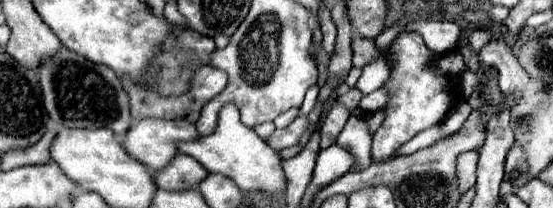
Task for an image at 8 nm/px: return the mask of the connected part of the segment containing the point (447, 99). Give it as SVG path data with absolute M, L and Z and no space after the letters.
M400 31L390 47L390 53L392 53L390 55L392 57L392 75L390 75L386 87L392 91L392 97L386 105L386 119L380 125L380 129L374 133L372 161L392 159L392 153L400 145L410 141L418 131L424 131L432 125L442 123L444 115L448 115L448 111L452 109L452 103L456 101L456 97L452 95L454 93L452 83L446 77L432 73L432 61L436 57L436 53L426 47L420 33Z

